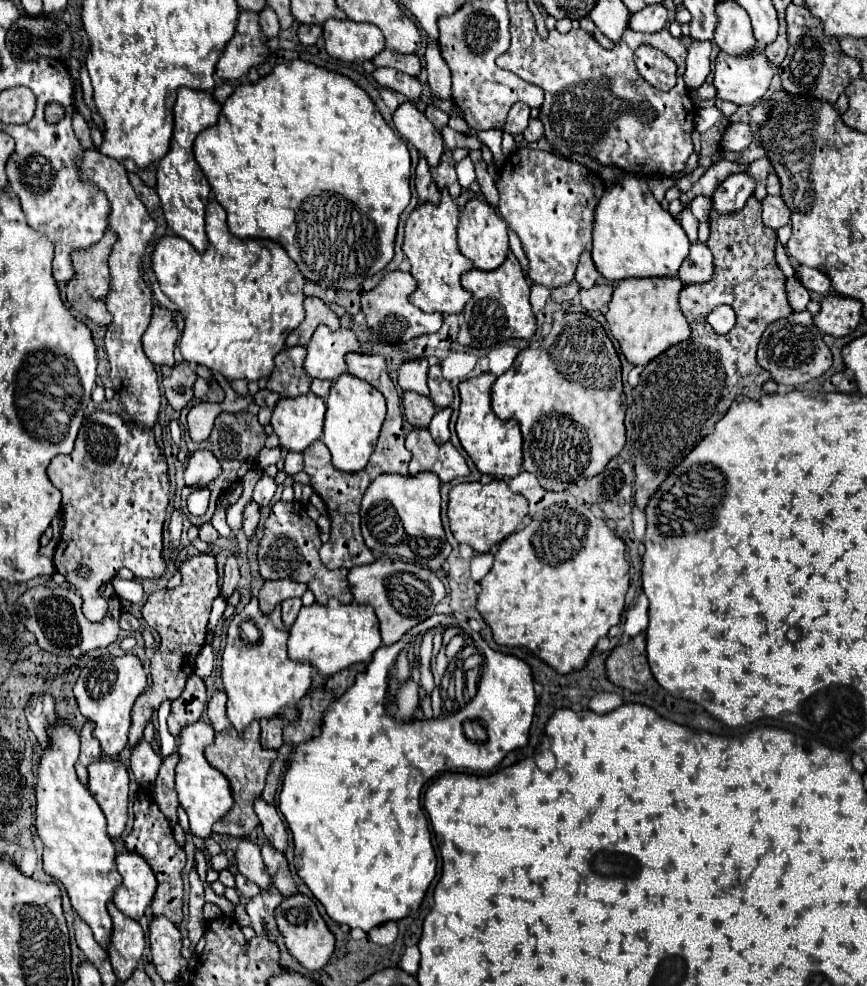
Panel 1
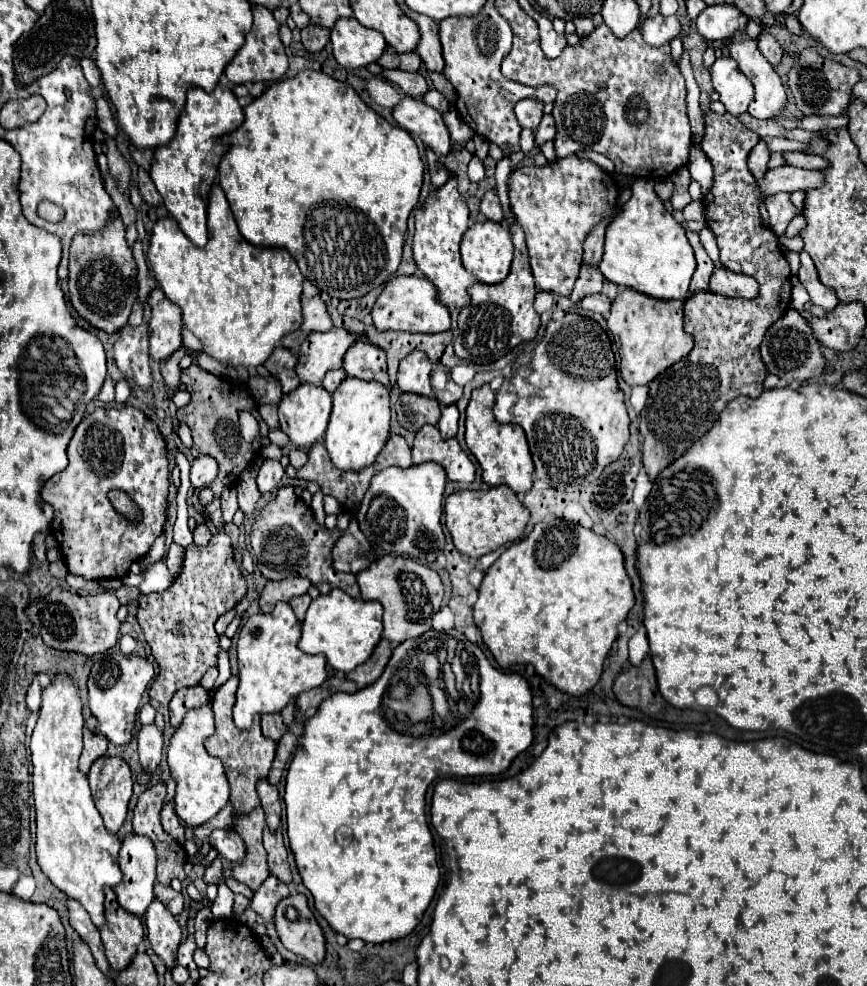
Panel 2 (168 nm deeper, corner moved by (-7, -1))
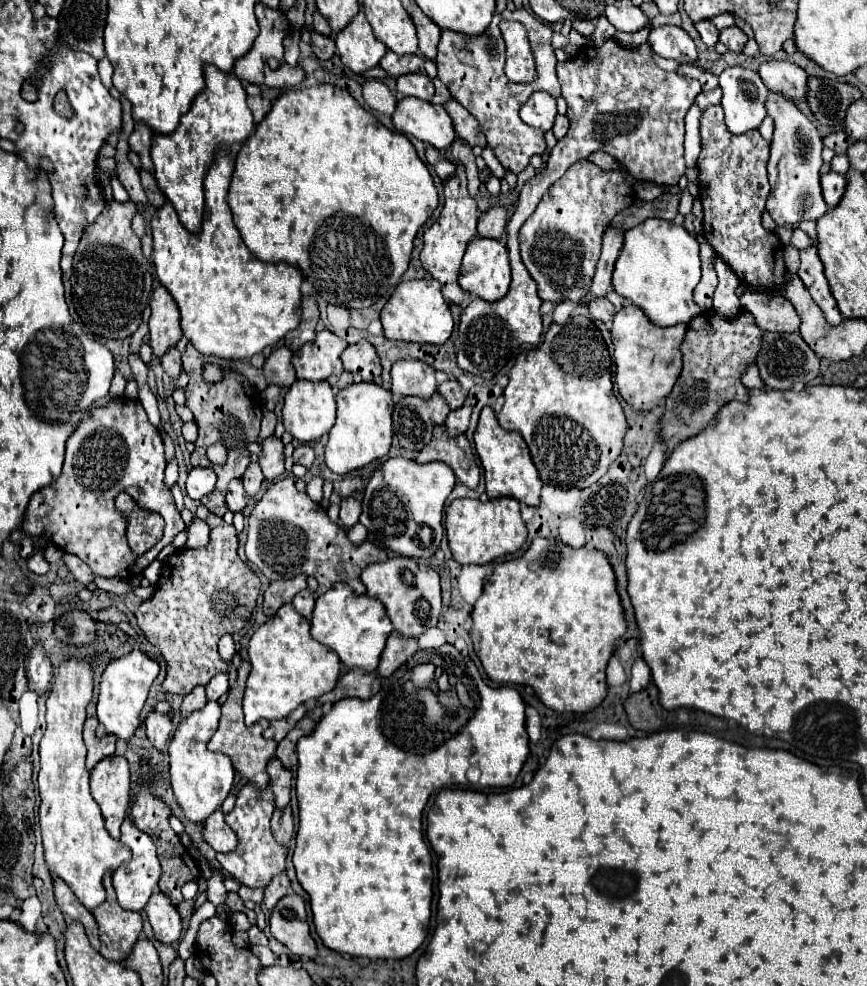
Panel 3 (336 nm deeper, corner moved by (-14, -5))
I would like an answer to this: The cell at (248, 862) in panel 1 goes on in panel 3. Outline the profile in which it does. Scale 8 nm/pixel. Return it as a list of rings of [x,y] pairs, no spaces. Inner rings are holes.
[[[221,807],[218,813],[210,815],[210,821],[204,823],[204,839],[208,841],[208,845],[214,847],[214,851],[220,851],[220,853],[230,853],[232,849],[238,847],[238,837],[226,825]]]

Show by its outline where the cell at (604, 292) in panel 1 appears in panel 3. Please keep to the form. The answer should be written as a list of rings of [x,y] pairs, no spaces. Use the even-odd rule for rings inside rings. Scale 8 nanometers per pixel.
[[[602,297],[602,299],[592,299],[592,301],[588,303],[588,309],[590,309],[590,315],[592,315],[594,319],[600,319],[600,321],[604,321],[604,323],[612,321],[612,317],[614,317],[614,305],[612,305],[606,297]]]

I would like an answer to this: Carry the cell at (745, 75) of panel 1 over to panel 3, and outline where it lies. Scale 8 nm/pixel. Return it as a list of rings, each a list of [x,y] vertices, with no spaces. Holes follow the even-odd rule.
[[[728,67],[720,73],[720,89],[726,127],[734,135],[758,129],[766,117],[764,101],[768,93],[760,75],[744,67]]]

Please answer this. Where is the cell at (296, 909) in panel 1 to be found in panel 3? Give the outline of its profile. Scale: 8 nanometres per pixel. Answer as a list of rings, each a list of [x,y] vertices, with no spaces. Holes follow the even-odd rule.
[[[292,893],[278,901],[278,905],[272,909],[270,929],[272,935],[280,943],[284,943],[294,955],[308,959],[314,959],[318,955],[316,943],[310,935],[306,903],[300,895]]]

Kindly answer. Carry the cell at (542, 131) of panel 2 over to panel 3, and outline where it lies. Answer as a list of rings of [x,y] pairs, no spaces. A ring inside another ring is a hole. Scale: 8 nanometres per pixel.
[[[556,115],[556,121],[554,121],[554,127],[552,127],[552,133],[556,139],[562,139],[568,131],[568,117],[566,115]]]

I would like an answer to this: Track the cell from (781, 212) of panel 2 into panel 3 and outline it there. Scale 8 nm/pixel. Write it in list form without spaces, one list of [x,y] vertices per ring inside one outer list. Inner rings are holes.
[[[768,91],[766,113],[774,119],[774,139],[770,145],[768,179],[770,179],[770,199],[766,209],[778,227],[794,225],[800,219],[818,219],[826,213],[826,203],[820,189],[820,165],[822,165],[822,137],[806,115],[800,113],[796,103],[782,95]]]

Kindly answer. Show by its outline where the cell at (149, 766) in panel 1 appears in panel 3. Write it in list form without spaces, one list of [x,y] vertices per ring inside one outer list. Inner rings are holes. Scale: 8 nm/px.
[[[156,711],[148,713],[148,717],[144,721],[144,727],[146,727],[148,739],[154,743],[154,747],[158,751],[164,749],[166,741],[170,741],[170,735],[174,731],[174,725],[172,725],[170,717],[168,715],[162,715],[162,713],[156,713]]]

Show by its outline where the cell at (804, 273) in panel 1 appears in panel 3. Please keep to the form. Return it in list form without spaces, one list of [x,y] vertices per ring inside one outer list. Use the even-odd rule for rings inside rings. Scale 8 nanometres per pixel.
[[[806,247],[800,251],[800,271],[798,277],[804,281],[806,289],[810,291],[812,299],[818,303],[818,307],[824,311],[824,317],[830,321],[830,325],[838,325],[844,317],[836,305],[836,299],[832,297],[832,291],[828,287],[828,281],[824,277],[824,267],[818,259],[816,247]]]

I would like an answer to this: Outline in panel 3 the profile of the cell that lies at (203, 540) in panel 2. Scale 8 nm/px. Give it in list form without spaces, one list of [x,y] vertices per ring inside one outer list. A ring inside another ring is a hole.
[[[194,517],[192,525],[188,527],[188,541],[186,541],[186,545],[190,549],[202,549],[208,543],[210,543],[210,529],[208,529],[208,525],[202,519]]]

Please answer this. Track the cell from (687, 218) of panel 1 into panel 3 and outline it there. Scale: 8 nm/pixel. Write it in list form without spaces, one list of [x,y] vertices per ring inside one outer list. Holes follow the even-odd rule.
[[[702,233],[698,235],[698,243],[700,243],[700,257],[702,257],[702,279],[694,289],[694,303],[702,311],[708,311],[712,307],[712,295],[714,295],[716,285],[718,285],[716,271],[714,271],[716,253],[714,253],[712,245],[702,237]]]

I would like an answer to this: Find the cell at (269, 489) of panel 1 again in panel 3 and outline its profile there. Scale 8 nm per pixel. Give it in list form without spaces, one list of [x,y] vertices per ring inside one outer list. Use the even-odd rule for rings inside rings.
[[[268,437],[262,441],[264,455],[260,457],[260,467],[264,471],[266,481],[274,481],[276,477],[284,475],[284,445],[276,437]]]

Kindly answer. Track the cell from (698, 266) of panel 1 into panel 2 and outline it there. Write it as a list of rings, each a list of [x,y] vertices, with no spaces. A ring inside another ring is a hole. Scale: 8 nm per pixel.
[[[715,269],[709,281],[709,291],[725,295],[725,297],[753,299],[759,293],[759,285],[749,275],[733,273],[729,269]]]

